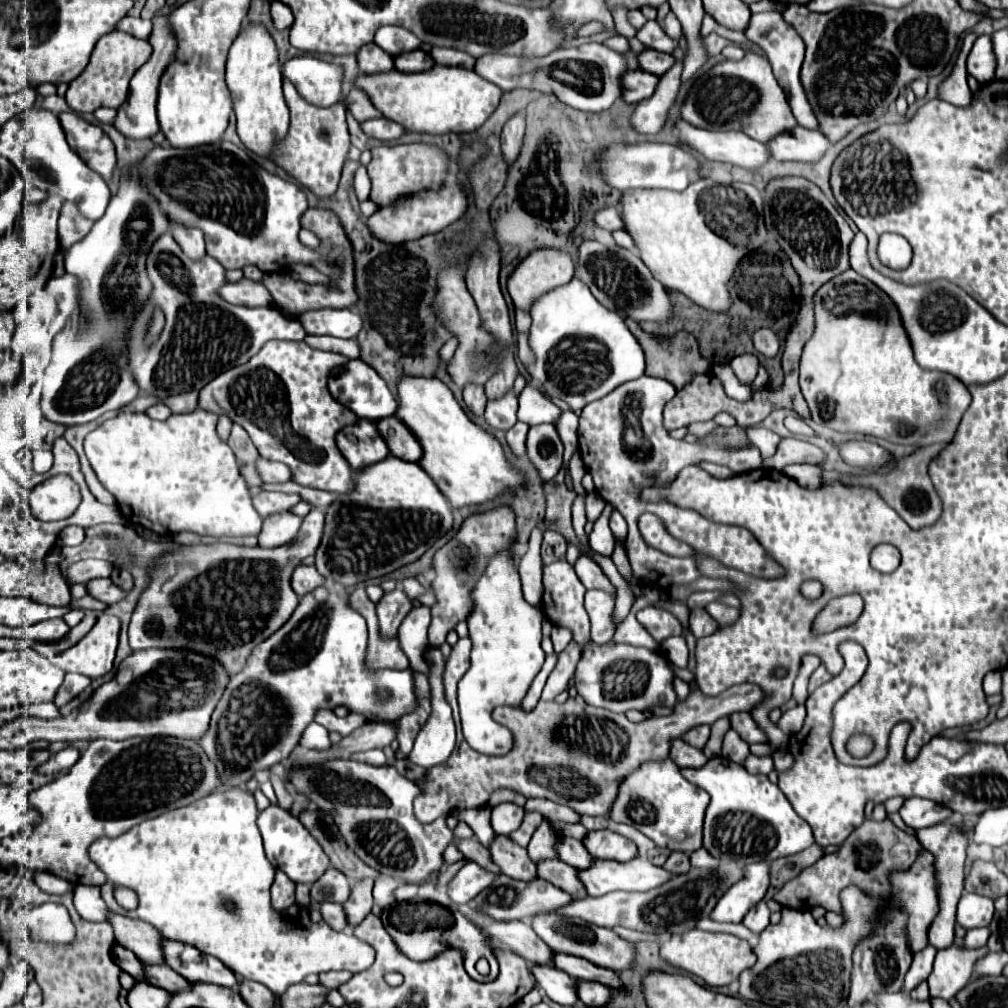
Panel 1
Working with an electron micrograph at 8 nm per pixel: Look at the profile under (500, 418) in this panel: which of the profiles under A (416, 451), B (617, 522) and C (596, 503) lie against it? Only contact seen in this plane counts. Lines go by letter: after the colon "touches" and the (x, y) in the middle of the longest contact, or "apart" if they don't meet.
A: apart
B: apart
C: apart

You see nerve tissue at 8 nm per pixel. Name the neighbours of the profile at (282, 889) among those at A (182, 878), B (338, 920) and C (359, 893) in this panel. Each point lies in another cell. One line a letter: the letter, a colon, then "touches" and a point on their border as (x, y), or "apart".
A: touches (270, 897)
B: apart
C: apart

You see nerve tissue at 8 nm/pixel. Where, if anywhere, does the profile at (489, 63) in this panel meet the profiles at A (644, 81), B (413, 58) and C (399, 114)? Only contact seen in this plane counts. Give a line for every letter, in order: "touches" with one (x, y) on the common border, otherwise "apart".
A: touches (622, 84)
B: apart
C: touches (488, 80)

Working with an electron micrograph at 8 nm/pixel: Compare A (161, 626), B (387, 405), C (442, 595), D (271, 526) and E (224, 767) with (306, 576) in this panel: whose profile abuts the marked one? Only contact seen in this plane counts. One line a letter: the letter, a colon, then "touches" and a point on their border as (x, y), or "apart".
A: touches (290, 582)
B: apart
C: apart
D: apart
E: touches (313, 590)

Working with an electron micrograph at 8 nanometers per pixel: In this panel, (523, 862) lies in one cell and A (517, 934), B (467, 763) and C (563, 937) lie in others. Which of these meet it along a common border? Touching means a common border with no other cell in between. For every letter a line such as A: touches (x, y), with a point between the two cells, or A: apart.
A: apart
B: apart
C: apart

